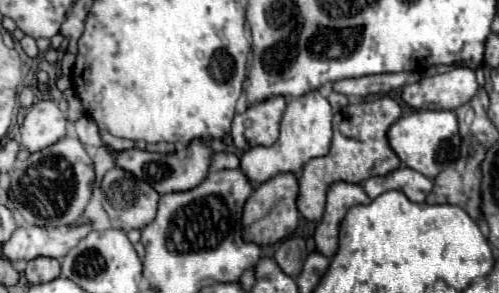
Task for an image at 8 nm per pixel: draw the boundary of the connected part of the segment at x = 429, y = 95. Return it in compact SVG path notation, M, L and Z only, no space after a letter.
M459 66L445 74L423 78L403 88L403 100L415 110L455 110L477 92L475 72Z

